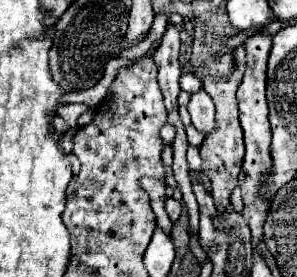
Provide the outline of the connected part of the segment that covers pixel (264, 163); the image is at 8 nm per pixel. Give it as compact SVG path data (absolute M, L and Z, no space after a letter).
M250 36L244 42L246 48L246 72L242 78L242 84L236 92L238 108L240 108L240 124L244 130L244 142L246 142L246 156L242 170L246 172L246 182L242 188L244 198L244 218L248 218L250 230L252 230L252 246L258 246L262 240L262 226L268 212L268 200L260 200L256 190L260 190L260 178L270 170L270 124L268 124L268 104L266 104L266 60L272 48L270 36Z

